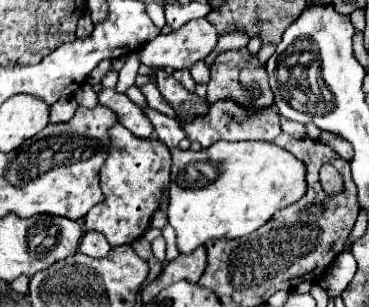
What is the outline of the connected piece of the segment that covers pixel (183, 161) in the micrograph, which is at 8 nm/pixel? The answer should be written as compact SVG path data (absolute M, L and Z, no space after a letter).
M151 107L145 109L145 115L149 115L157 135L171 151L171 183L169 183L171 199L167 219L175 229L179 253L191 253L211 239L223 239L223 237L239 239L243 235L249 235L261 225L265 225L275 211L285 209L287 205L295 203L305 195L305 165L299 159L295 159L289 151L265 141L239 141L239 143L217 141L209 149L183 151L178 145L187 134L178 121L153 111Z

